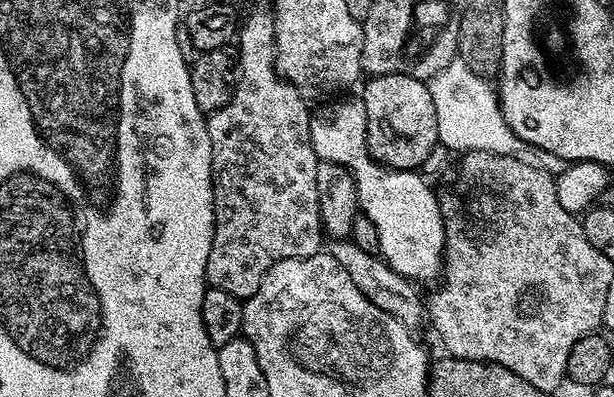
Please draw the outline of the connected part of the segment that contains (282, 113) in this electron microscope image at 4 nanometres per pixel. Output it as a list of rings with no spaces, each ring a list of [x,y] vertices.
[[[270,16],[251,17],[242,22],[241,32],[237,37],[239,45],[239,57],[237,53],[237,65],[239,61],[239,81],[234,82],[231,101],[217,112],[206,118],[207,130],[209,131],[209,143],[211,144],[211,179],[215,183],[215,230],[213,231],[213,243],[209,247],[209,259],[207,260],[207,284],[210,288],[229,291],[229,295],[240,299],[252,297],[261,287],[261,279],[279,261],[293,259],[294,257],[308,257],[317,255],[324,248],[323,239],[325,232],[322,219],[319,218],[317,201],[317,167],[320,163],[319,156],[311,146],[311,114],[312,110],[307,109],[308,98],[302,97],[287,81],[279,85],[282,77],[277,73],[271,77],[275,68],[275,23]]]

